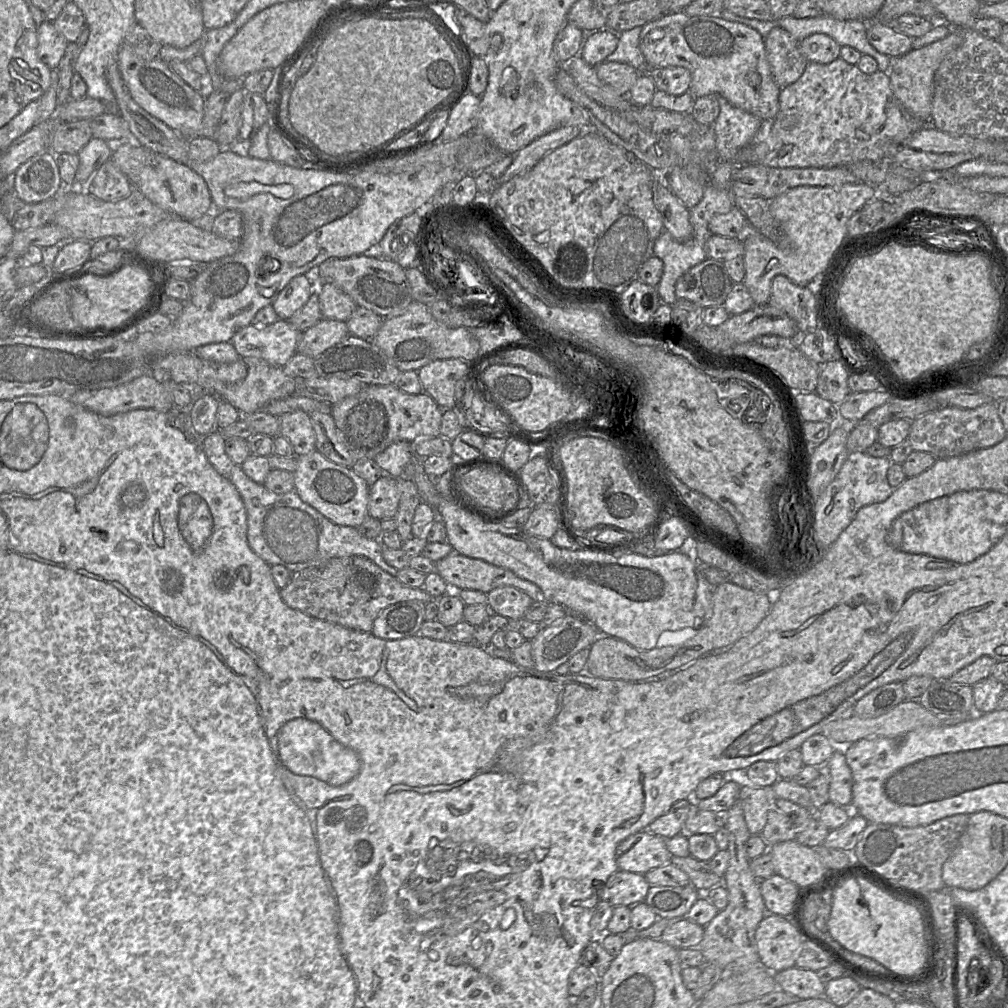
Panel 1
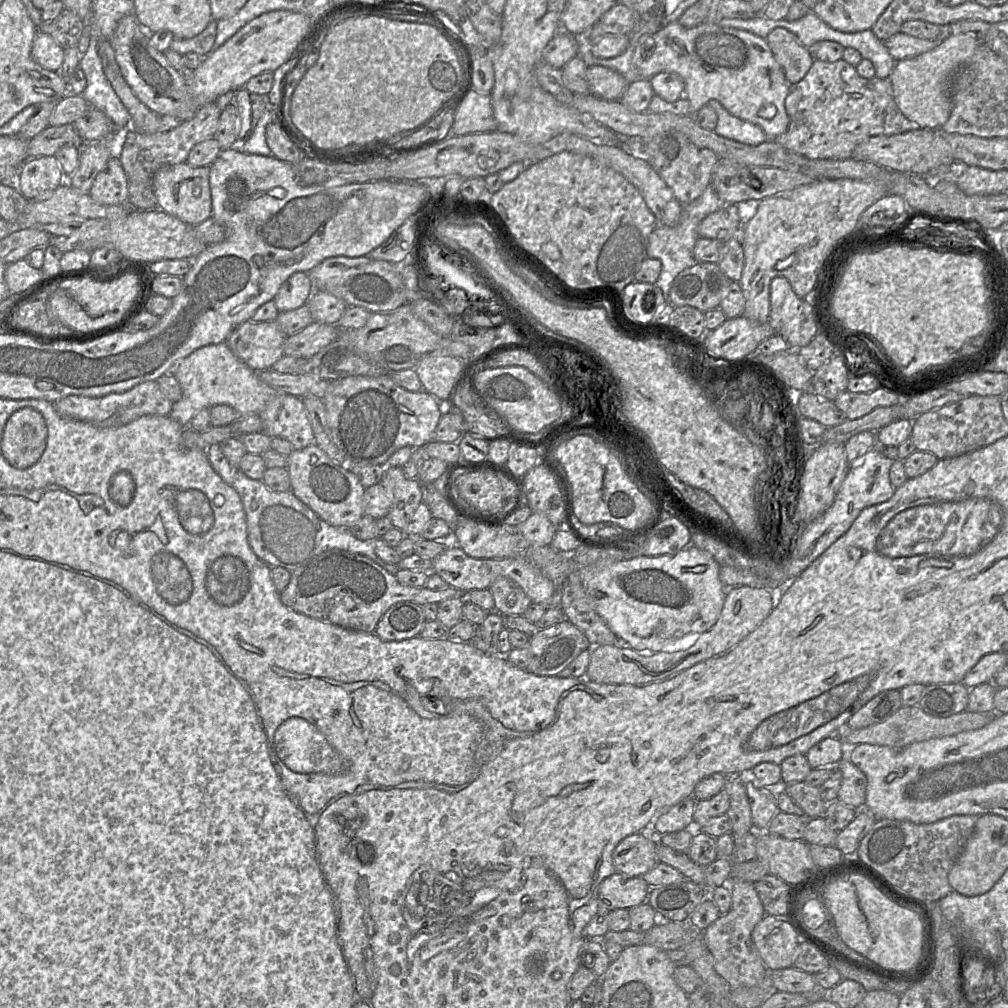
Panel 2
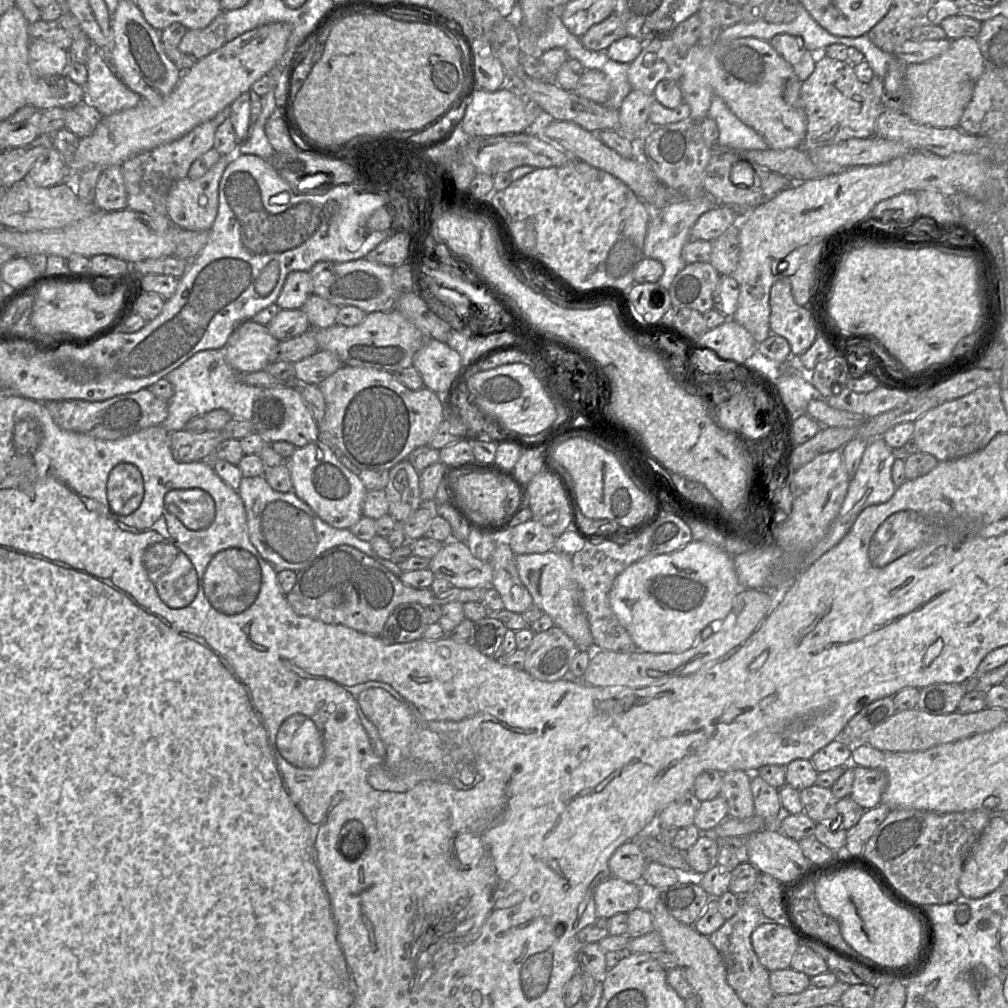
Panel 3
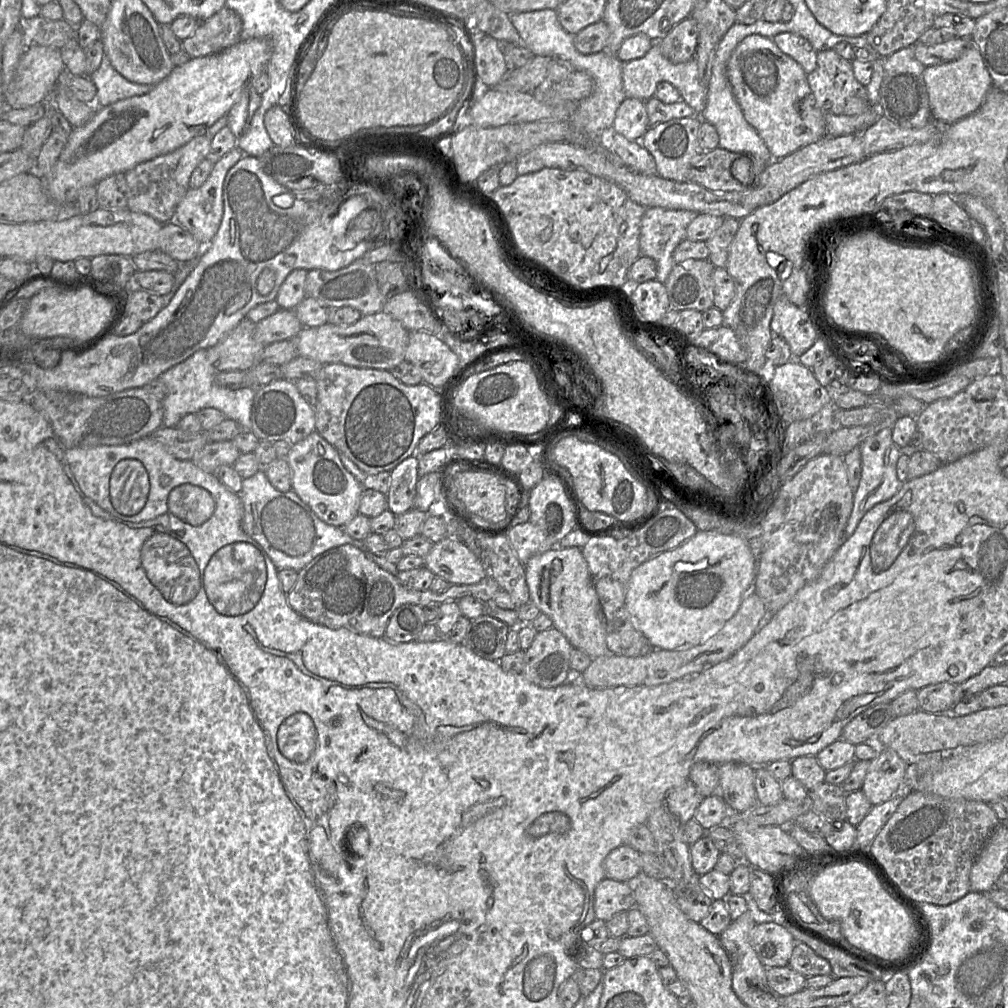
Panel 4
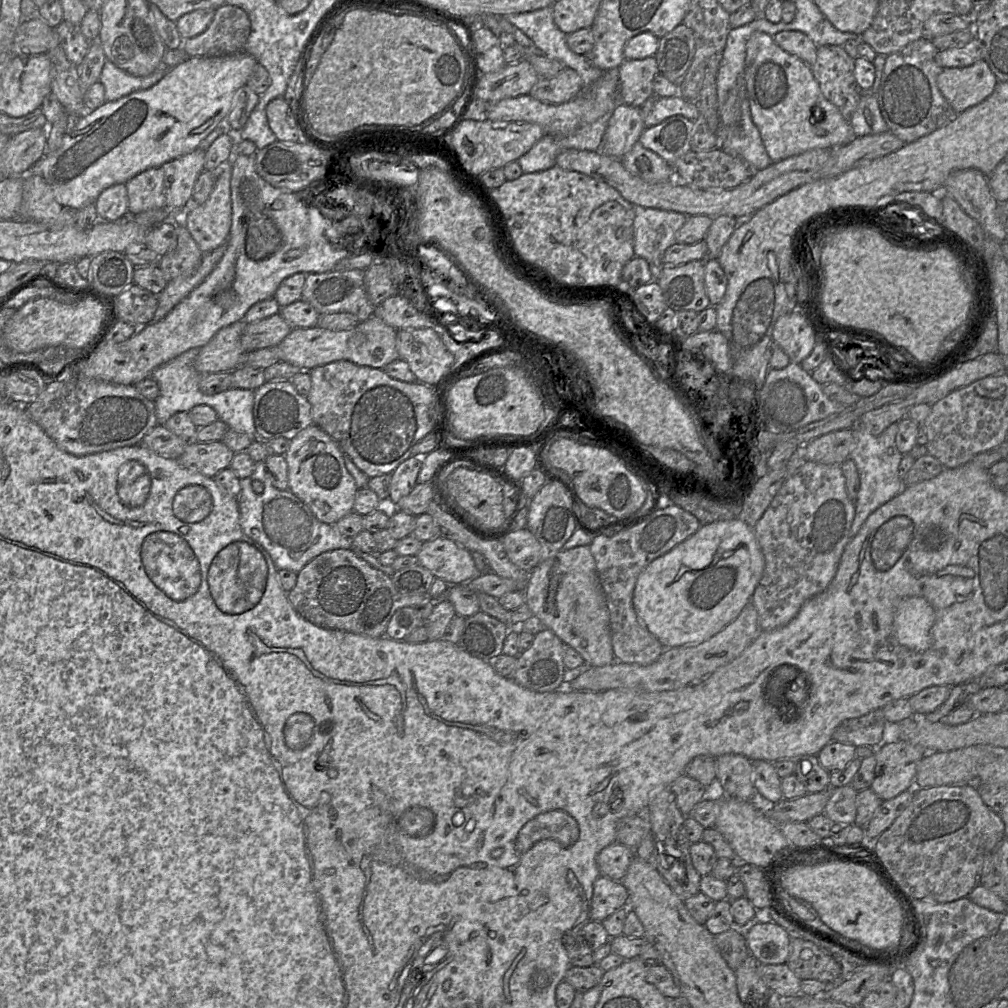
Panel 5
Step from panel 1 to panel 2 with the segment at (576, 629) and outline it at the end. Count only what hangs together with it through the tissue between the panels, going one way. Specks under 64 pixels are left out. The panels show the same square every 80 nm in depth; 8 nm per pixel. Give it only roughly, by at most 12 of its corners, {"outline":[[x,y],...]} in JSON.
{"outline":[[567,619],[529,637],[527,670],[558,675],[594,647]]}

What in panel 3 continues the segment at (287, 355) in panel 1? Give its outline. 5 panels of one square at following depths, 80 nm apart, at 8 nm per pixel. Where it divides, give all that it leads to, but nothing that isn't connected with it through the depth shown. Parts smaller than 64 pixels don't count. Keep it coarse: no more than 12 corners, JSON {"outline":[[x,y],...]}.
{"outline":[[246,320],[222,351],[238,373],[277,360],[266,325]]}

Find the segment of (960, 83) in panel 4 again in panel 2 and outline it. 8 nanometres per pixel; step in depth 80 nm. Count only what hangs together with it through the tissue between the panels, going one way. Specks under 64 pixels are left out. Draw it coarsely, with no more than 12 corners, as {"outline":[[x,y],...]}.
{"outline":[[952,34],[896,61],[897,106],[914,126],[941,129],[951,76],[978,39]]}

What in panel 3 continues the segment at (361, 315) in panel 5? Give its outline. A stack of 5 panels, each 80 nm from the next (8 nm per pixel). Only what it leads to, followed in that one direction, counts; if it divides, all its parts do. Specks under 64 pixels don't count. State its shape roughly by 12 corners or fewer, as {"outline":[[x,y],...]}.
{"outline":[[365,258],[317,262],[312,293],[366,313],[398,300],[393,269]]}

